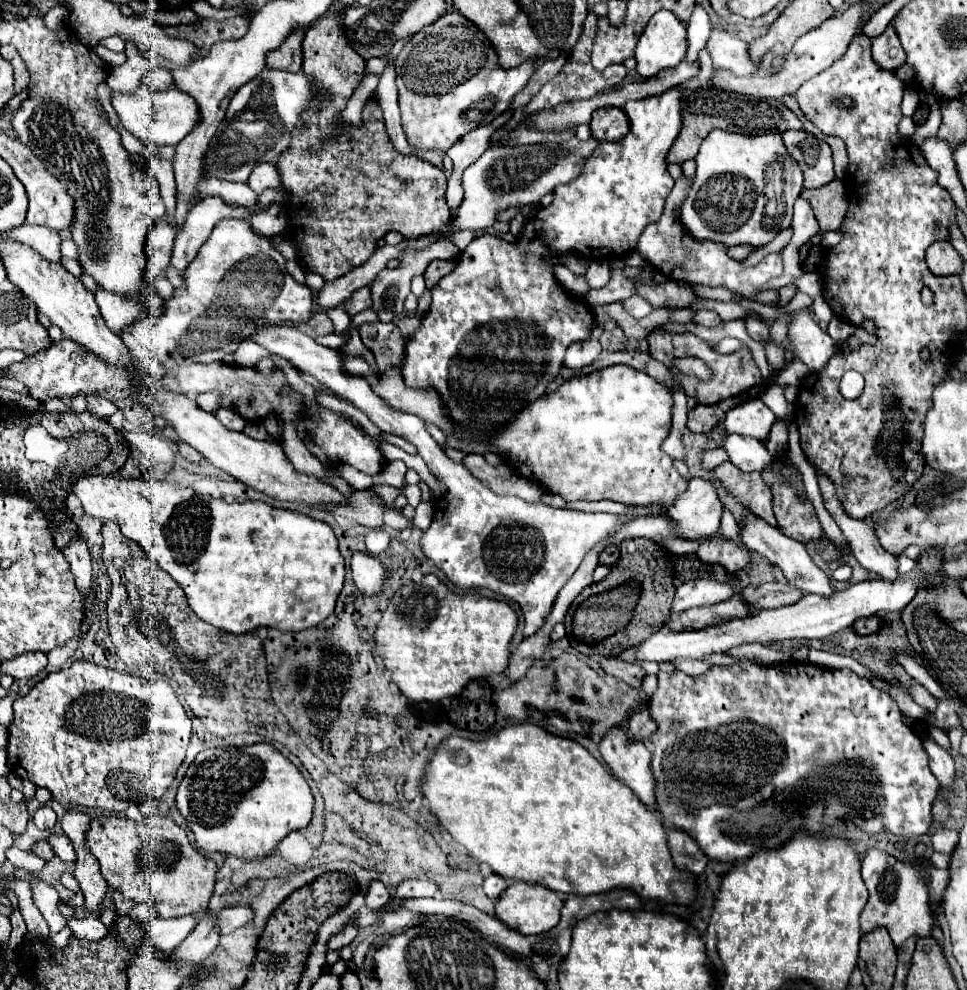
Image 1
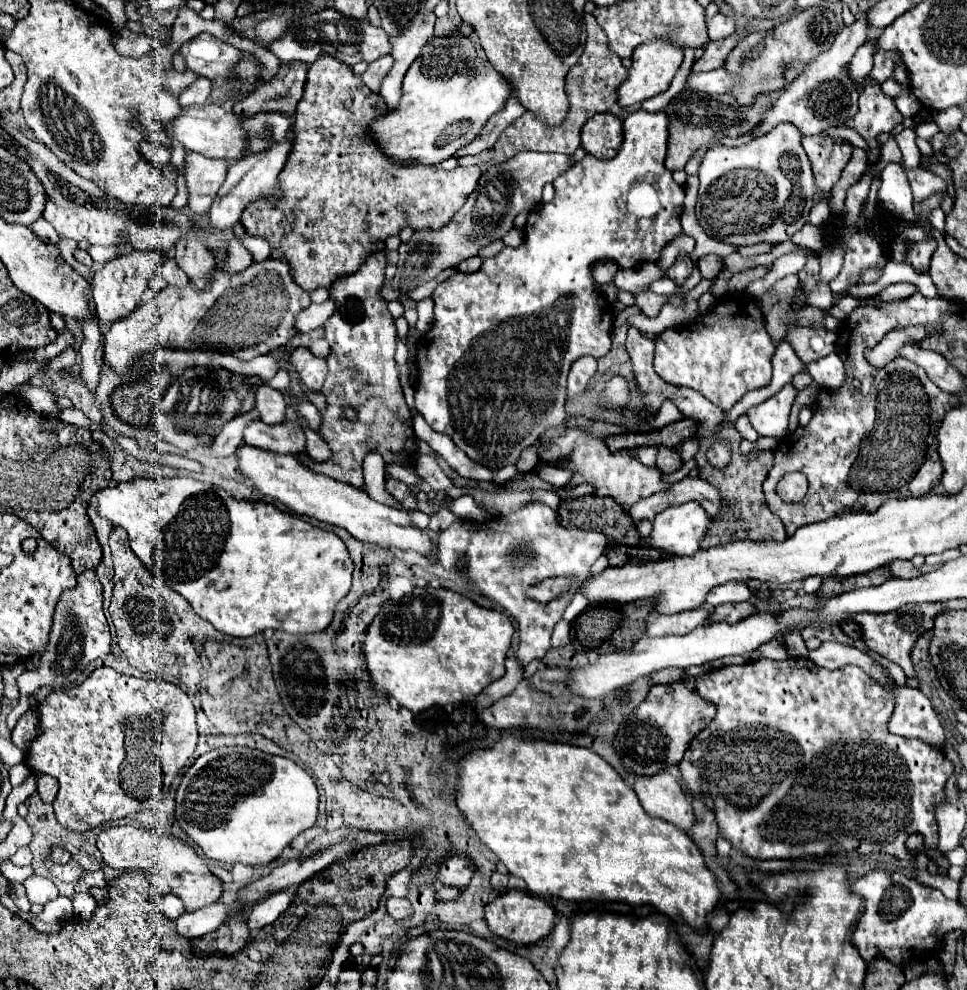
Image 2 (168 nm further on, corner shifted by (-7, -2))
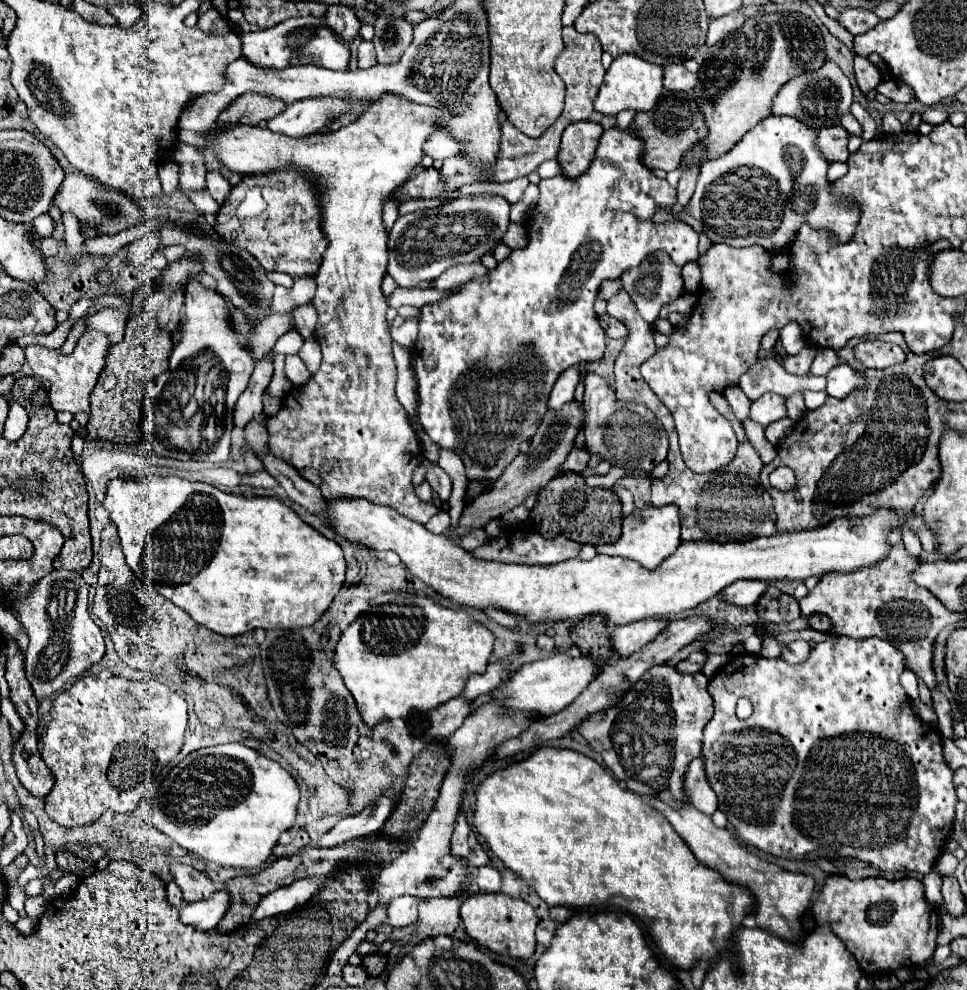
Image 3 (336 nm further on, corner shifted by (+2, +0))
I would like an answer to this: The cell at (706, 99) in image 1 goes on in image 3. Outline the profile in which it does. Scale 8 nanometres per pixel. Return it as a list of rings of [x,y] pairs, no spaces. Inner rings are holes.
[[[662,92],[658,104],[650,112],[638,112],[634,116],[632,132],[638,134],[638,138],[642,138],[644,142],[642,164],[650,170],[660,168],[664,172],[676,170],[684,152],[708,134],[696,102],[692,98],[686,98],[684,92]]]

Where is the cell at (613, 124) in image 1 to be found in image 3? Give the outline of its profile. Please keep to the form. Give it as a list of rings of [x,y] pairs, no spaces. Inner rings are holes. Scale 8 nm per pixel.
[[[576,122],[564,130],[556,158],[562,168],[562,176],[576,178],[588,170],[602,132],[602,126],[594,122]]]

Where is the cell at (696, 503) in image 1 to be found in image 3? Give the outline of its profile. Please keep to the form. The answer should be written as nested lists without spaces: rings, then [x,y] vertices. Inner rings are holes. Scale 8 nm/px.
[[[668,504],[662,508],[636,508],[630,516],[622,516],[622,534],[616,542],[612,544],[604,544],[598,546],[596,552],[598,554],[608,554],[608,556],[622,556],[628,560],[634,560],[638,564],[642,564],[644,568],[652,570],[656,568],[662,560],[666,560],[672,552],[676,552],[676,548],[680,546],[680,516],[678,516],[678,508]]]

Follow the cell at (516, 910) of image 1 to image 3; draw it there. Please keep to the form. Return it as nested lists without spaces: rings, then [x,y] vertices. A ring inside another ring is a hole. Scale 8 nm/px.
[[[472,894],[464,898],[460,906],[460,918],[464,922],[466,934],[472,940],[476,940],[480,946],[496,954],[504,954],[520,960],[528,960],[534,954],[534,946],[536,946],[534,930],[538,926],[538,916],[534,908],[522,898],[512,898],[508,894]]]

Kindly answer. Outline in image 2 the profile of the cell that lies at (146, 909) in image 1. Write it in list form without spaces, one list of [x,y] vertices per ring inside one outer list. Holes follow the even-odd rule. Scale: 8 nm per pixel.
[[[167,894],[167,896],[163,898],[163,912],[165,912],[171,920],[179,918],[179,916],[183,914],[183,904],[181,904],[181,900],[179,900],[175,894]]]

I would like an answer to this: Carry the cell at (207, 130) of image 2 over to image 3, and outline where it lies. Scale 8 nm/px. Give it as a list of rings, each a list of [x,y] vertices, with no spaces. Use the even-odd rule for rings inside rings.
[[[388,94],[374,102],[352,124],[326,134],[322,132],[304,138],[290,138],[256,126],[232,126],[222,132],[220,128],[214,128],[208,134],[210,150],[232,172],[242,176],[260,176],[294,166],[300,174],[308,176],[318,192],[322,232],[328,240],[320,270],[314,276],[318,288],[312,300],[312,306],[318,312],[314,338],[322,348],[322,366],[304,386],[290,392],[290,400],[294,404],[288,404],[286,394],[278,414],[264,418],[266,430],[270,434],[268,452],[294,466],[302,478],[316,484],[326,500],[364,498],[372,504],[390,506],[418,524],[426,524],[438,512],[438,508],[418,500],[414,494],[412,476],[424,456],[420,452],[420,442],[408,420],[408,414],[394,392],[396,362],[392,356],[390,328],[386,324],[388,304],[380,290],[388,264],[388,230],[382,222],[382,208],[384,202],[400,188],[400,184],[408,180],[412,168],[416,168],[424,158],[422,146],[428,136],[438,130],[434,120],[450,116],[452,112],[448,108],[428,108]]]

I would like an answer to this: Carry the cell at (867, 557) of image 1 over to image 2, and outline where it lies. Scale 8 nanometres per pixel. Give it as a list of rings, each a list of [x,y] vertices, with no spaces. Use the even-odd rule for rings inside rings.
[[[893,560],[893,562],[889,562],[887,568],[897,578],[915,578],[915,576],[919,576],[919,570],[909,560]]]

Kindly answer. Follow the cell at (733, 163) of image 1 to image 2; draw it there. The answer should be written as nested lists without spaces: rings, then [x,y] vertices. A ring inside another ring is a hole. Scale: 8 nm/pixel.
[[[779,124],[765,136],[753,138],[751,142],[729,148],[713,144],[707,148],[701,168],[699,168],[699,196],[697,196],[697,220],[707,236],[733,244],[733,246],[753,246],[761,242],[785,242],[797,230],[807,224],[811,196],[815,194],[815,182],[811,174],[811,164],[801,146],[801,132],[791,124]]]

